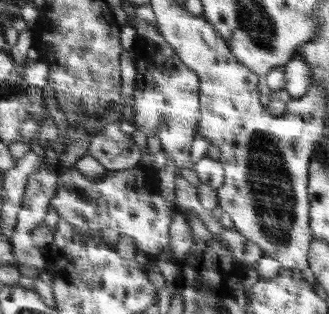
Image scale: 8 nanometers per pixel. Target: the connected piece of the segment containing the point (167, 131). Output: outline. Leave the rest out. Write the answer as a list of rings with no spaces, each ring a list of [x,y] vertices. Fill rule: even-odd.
[[[135,16],[130,18],[128,25],[135,29],[137,34],[135,69],[136,80],[134,83],[134,117],[133,125],[137,130],[142,131],[147,137],[157,136],[161,142],[161,153],[166,158],[171,158],[173,164],[178,169],[193,169],[191,163],[191,145],[195,138],[195,130],[200,118],[200,99],[199,99],[199,78],[198,75],[186,67],[179,59],[178,53],[164,40],[164,37],[156,30],[156,27],[147,24],[145,20]]]

